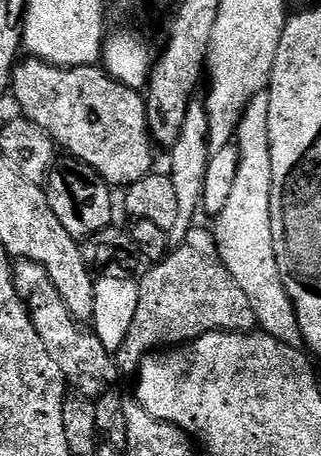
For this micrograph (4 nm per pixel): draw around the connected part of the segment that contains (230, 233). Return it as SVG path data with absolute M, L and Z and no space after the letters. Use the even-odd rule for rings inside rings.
M269 91L261 92L244 110L238 123L236 147L238 170L236 182L232 182L232 194L224 210L216 213L214 240L218 243L217 259L228 270L228 274L240 286L254 311L257 327L267 336L276 338L281 344L298 346L302 335L294 307L280 282L276 266L276 250L272 250L272 218L270 217L270 183L272 182L272 154L268 138Z

